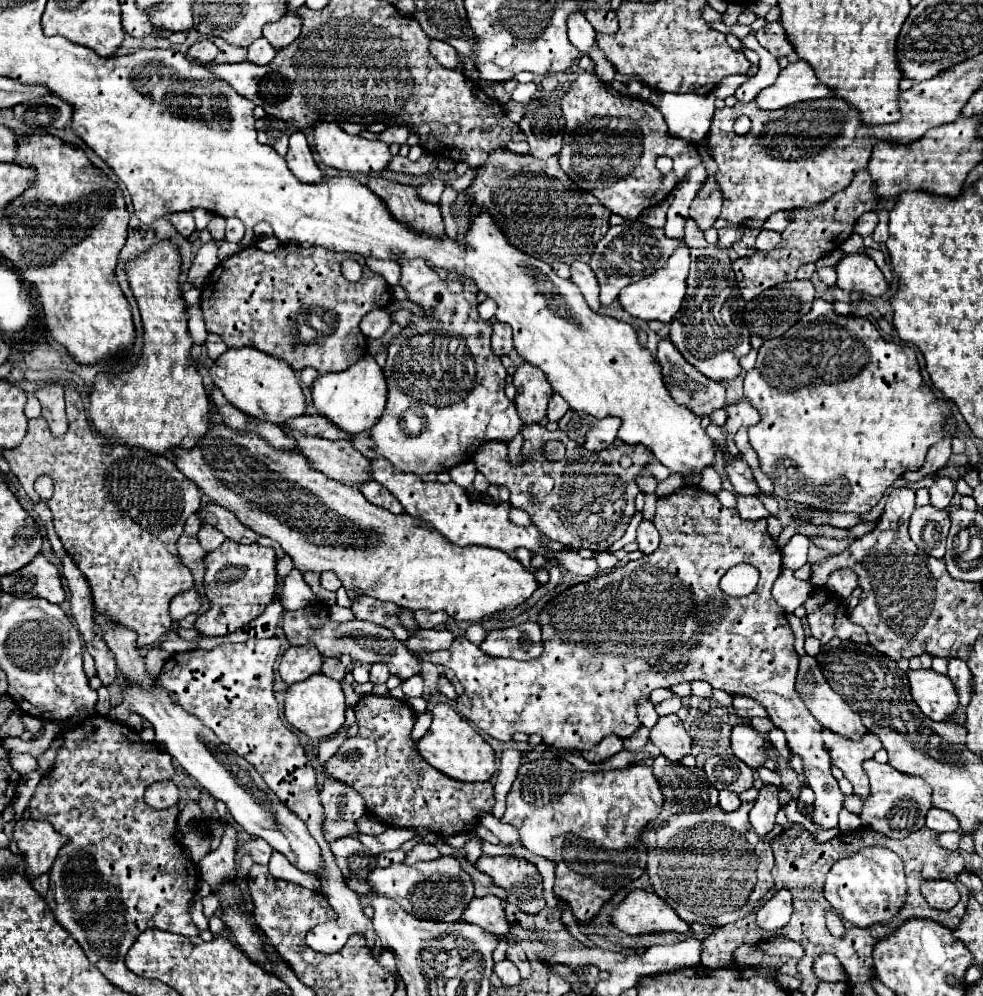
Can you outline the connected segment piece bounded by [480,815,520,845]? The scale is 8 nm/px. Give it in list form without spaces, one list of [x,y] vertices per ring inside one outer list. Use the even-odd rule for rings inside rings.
[[[486,815],[480,821],[480,825],[484,825],[486,829],[490,829],[504,845],[516,845],[516,843],[520,843],[520,835],[514,831],[514,827],[508,825],[508,823],[502,823],[494,815]]]

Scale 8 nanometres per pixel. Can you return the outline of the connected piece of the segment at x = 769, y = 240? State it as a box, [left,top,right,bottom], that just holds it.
[756,231,780,251]

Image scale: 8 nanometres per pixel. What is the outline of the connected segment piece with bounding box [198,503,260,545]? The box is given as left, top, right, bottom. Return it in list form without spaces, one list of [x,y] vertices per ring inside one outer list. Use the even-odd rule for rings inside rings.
[[[216,503],[202,507],[198,511],[198,515],[200,515],[202,521],[208,521],[210,525],[214,525],[218,531],[222,531],[228,539],[232,539],[236,543],[246,543],[246,545],[258,543],[258,537],[260,537],[258,533],[254,533],[252,529],[242,525],[232,511],[224,509],[224,507],[216,505]]]

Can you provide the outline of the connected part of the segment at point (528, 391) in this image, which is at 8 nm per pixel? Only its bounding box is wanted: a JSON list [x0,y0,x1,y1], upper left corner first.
[514,363,554,425]

